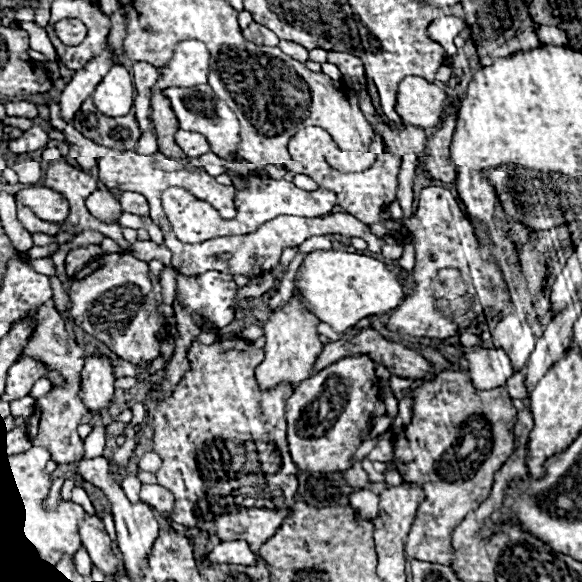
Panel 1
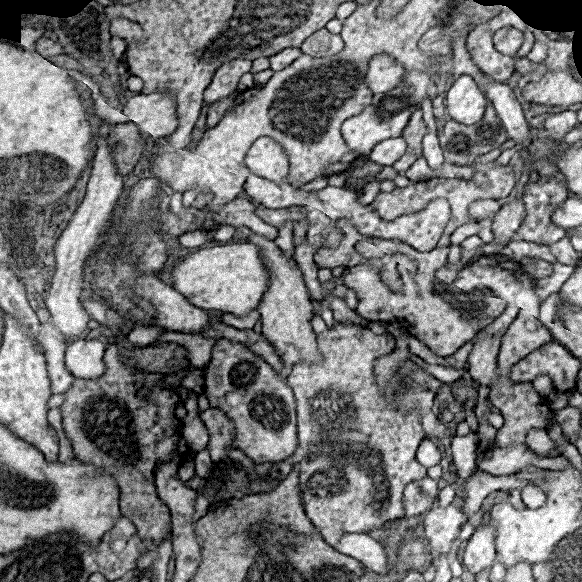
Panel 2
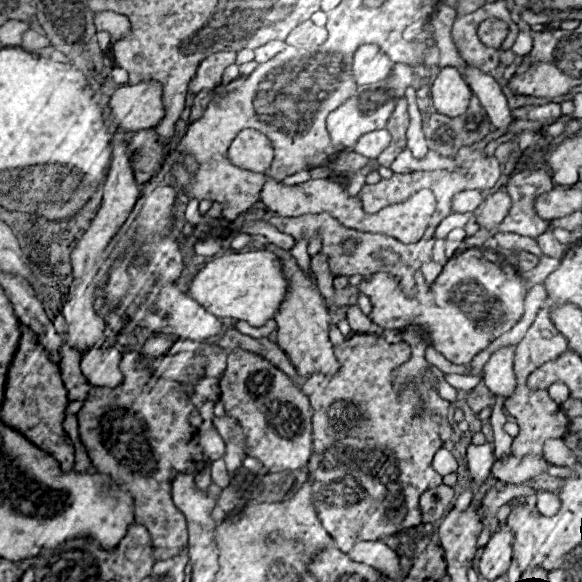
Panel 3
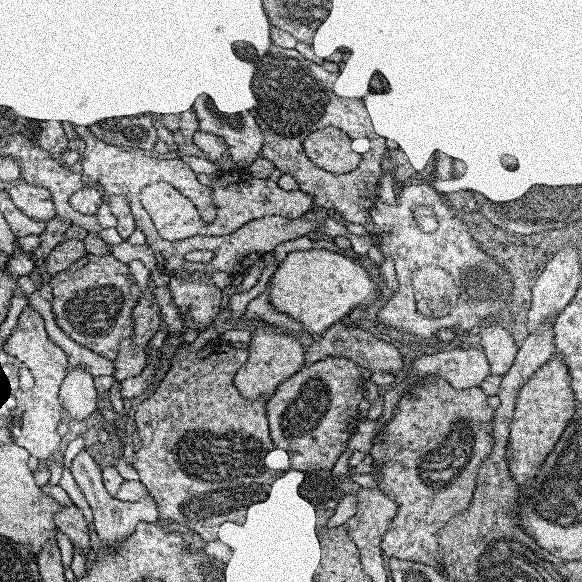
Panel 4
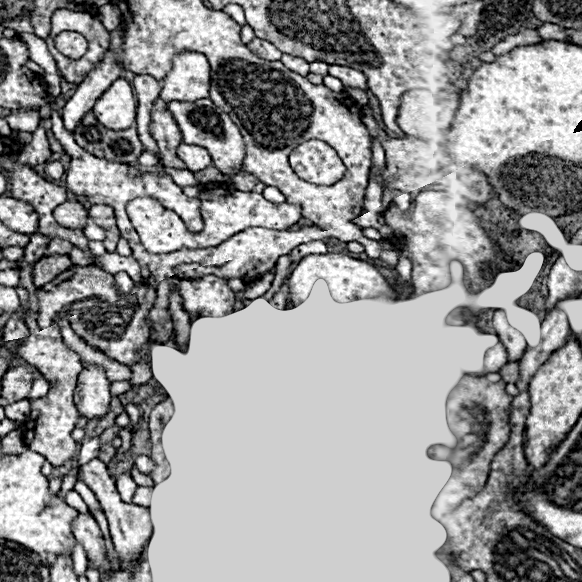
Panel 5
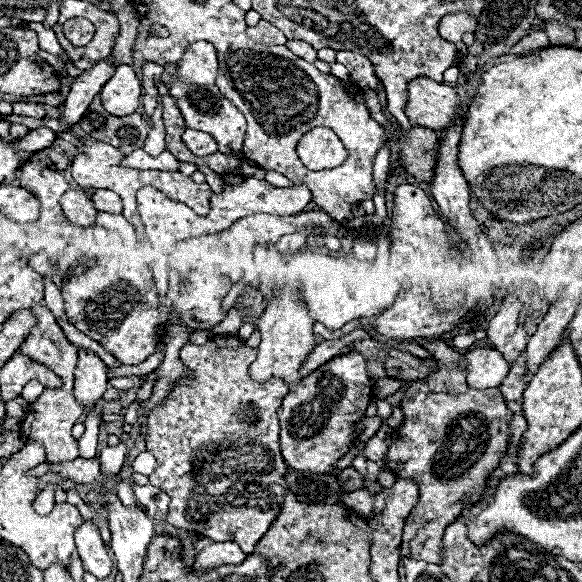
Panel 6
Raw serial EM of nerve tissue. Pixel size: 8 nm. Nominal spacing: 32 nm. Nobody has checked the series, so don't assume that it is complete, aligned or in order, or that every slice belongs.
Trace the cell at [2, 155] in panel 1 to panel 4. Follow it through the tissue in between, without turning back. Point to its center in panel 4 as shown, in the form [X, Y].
[9, 171]

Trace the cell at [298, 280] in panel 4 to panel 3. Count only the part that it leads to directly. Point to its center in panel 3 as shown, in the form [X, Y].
[248, 287]

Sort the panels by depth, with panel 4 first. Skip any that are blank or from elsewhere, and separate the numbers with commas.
4, 5, 1, 6, 3, 2

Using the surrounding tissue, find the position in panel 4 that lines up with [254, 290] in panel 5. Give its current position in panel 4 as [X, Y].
[241, 286]

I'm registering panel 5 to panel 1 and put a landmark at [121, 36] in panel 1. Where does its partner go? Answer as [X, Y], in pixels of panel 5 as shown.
[123, 49]

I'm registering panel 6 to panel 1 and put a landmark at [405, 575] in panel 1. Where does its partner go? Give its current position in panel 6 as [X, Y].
[397, 575]

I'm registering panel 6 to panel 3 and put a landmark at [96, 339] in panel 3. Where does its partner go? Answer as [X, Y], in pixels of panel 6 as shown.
[495, 340]

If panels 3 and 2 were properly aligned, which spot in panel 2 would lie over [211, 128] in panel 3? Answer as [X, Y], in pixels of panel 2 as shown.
[227, 136]

